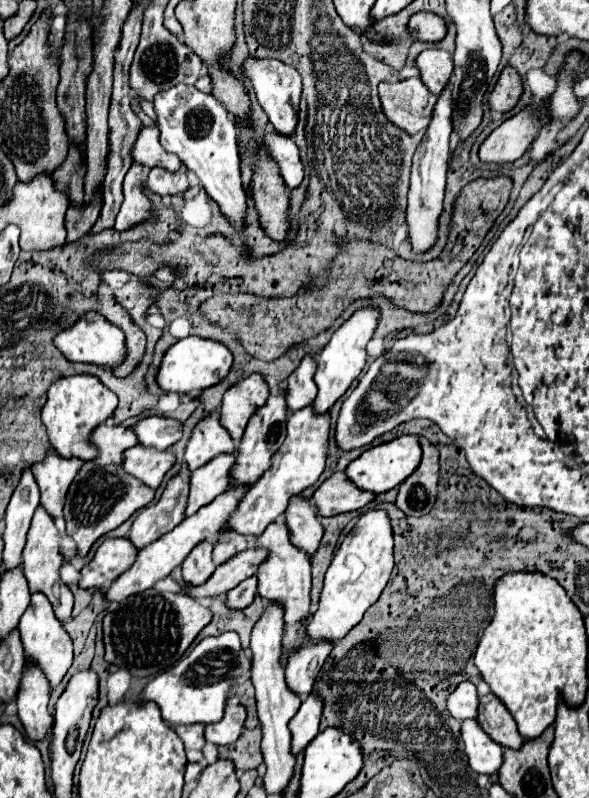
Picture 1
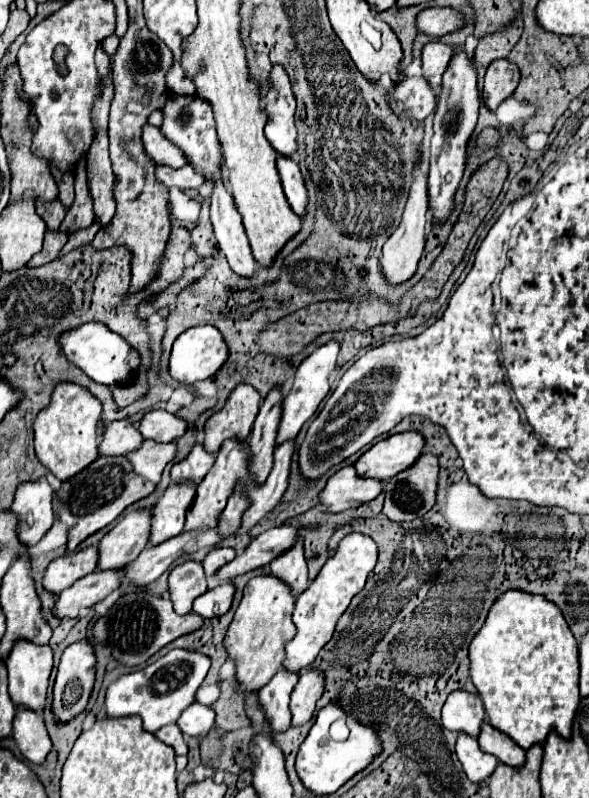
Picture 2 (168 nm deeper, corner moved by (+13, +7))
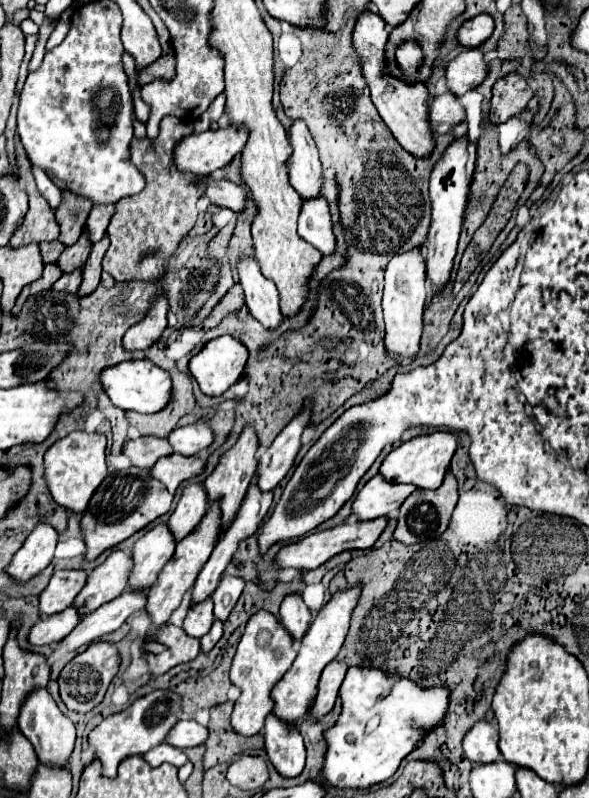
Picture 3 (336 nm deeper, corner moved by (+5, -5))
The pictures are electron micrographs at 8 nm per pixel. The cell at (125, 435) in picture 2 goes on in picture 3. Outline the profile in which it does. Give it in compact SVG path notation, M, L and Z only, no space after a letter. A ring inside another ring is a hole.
M138 437L136 441L128 441L122 449L122 453L130 459L130 463L134 467L140 467L140 469L152 469L154 463L164 457L164 455L170 455L172 453L172 447L166 439L160 439L160 437Z

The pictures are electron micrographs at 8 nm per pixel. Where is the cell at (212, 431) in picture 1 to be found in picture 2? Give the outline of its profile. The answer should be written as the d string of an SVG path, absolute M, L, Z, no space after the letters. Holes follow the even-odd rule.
M196 445L184 461L180 461L172 467L172 473L170 473L172 483L188 483L190 481L190 483L198 485L210 471L210 465L214 463L214 459L216 459L216 455L204 453L204 447Z

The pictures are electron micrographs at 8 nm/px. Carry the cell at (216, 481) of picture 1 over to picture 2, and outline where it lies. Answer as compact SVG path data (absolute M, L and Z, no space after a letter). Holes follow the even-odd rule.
M170 485L160 501L152 507L152 523L150 523L150 545L160 545L182 533L184 517L188 505L192 505L192 497L196 493L196 485Z

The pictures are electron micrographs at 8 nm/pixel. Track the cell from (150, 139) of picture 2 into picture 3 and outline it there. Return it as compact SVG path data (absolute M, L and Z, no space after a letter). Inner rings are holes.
M220 127L218 131L192 133L174 147L174 163L180 171L196 177L210 175L232 161L248 139L246 129Z

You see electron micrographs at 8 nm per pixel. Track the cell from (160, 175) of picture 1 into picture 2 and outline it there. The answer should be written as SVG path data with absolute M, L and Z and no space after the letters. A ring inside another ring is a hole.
M184 165L182 169L172 169L172 167L158 167L156 177L160 183L166 187L178 187L180 191L184 189L198 189L206 179L202 173L194 171L192 165Z

